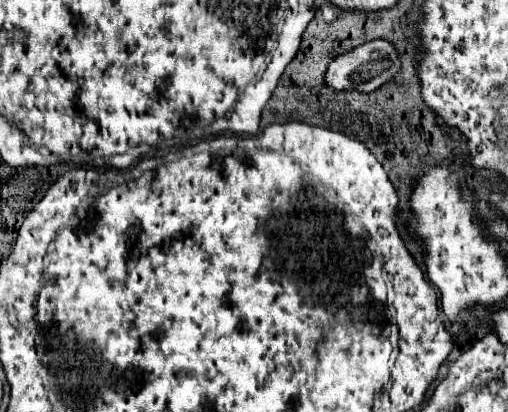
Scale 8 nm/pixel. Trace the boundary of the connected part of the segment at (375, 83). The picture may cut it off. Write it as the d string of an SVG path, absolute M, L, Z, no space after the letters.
M376 39L376 41L368 41L368 43L352 49L346 55L336 57L328 65L326 83L334 89L358 89L358 91L370 93L370 91L378 89L380 85L384 85L386 81L390 81L398 71L400 71L400 57L398 57L396 47L390 41Z

